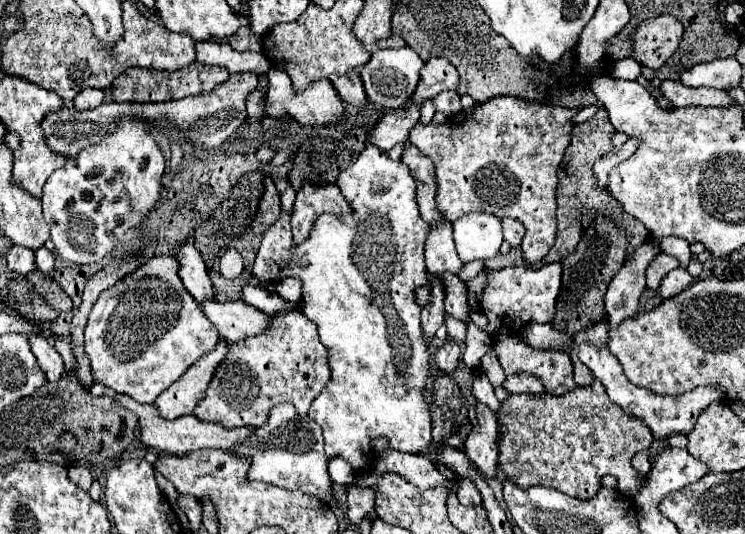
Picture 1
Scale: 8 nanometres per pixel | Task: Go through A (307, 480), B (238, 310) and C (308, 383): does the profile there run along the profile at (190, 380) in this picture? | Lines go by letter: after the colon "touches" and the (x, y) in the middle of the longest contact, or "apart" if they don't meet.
A: apart
B: touches (225, 339)
C: touches (212, 378)

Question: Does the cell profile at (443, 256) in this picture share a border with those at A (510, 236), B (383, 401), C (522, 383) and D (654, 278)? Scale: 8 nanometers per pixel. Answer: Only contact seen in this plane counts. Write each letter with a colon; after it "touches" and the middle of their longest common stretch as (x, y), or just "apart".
A: apart
B: touches (424, 252)
C: apart
D: apart

